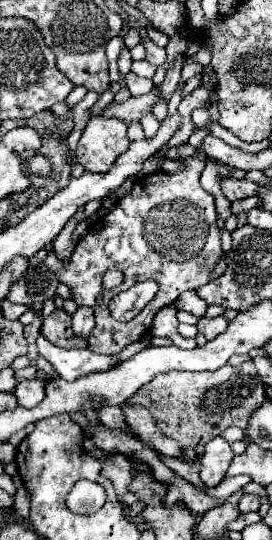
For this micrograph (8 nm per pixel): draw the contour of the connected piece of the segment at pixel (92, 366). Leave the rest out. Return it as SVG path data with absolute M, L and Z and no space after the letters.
M38 336L38 352L52 362L60 378L72 382L80 376L92 374L92 372L106 372L114 366L118 366L116 356L102 356L96 352L90 352L88 348L82 350L62 350L54 344L50 344L44 336Z

